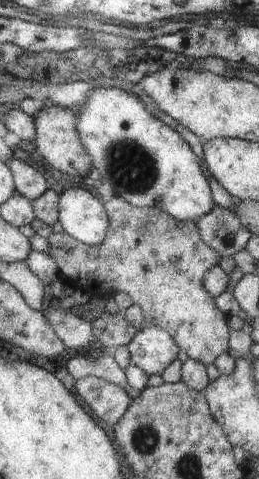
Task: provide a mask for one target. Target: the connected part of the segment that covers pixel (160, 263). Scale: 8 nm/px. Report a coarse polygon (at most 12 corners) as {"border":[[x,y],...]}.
{"border":[[118,196],[97,246],[47,237],[61,278],[125,293],[205,366],[229,316],[205,291],[219,253],[193,221]]}

